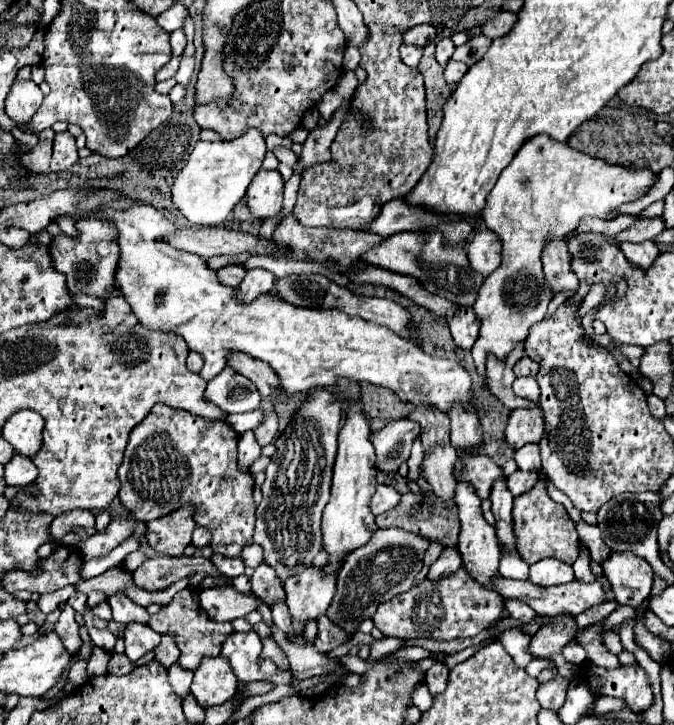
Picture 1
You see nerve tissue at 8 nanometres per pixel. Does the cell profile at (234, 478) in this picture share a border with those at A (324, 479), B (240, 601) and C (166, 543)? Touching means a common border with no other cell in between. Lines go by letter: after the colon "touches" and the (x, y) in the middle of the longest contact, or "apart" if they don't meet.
A: touches (254, 524)
B: apart
C: touches (175, 511)

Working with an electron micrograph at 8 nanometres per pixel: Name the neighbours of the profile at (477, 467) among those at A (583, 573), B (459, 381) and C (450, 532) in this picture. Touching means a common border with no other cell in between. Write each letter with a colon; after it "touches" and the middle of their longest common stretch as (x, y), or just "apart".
A: apart
B: apart
C: apart

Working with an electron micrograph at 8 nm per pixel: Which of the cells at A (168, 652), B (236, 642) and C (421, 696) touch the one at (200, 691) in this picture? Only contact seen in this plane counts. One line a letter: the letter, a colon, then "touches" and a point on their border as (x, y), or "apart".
A: apart
B: touches (230, 666)
C: apart

